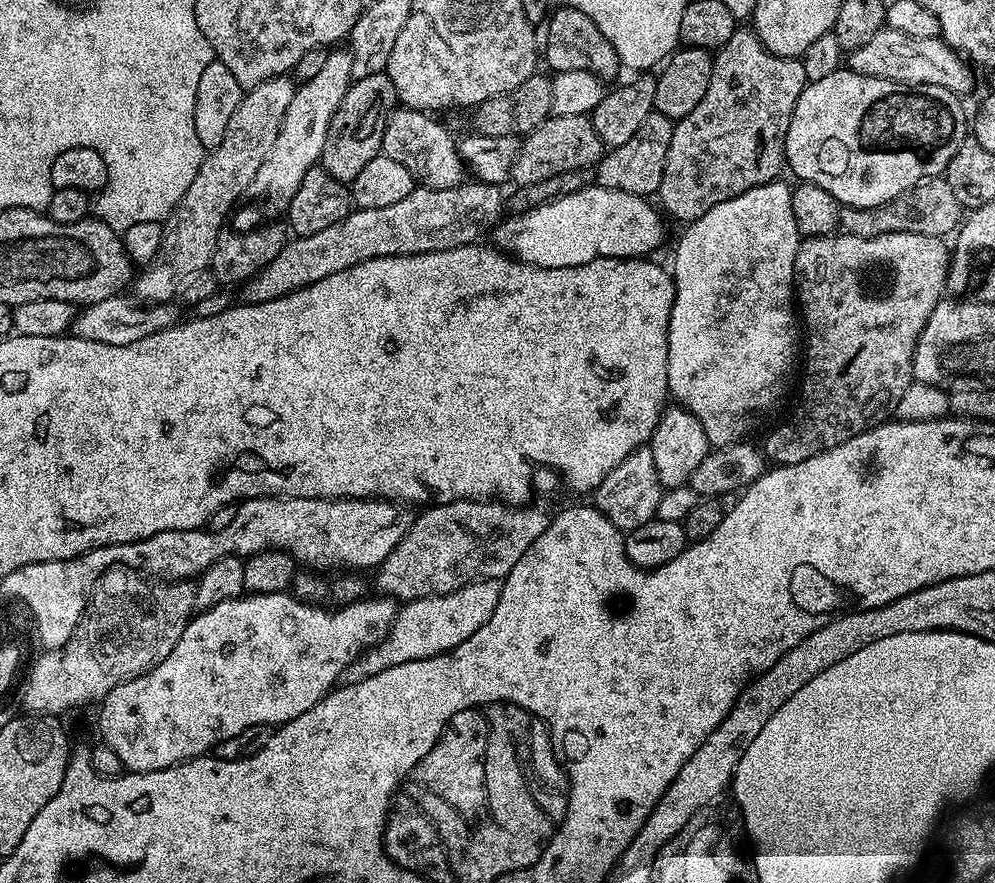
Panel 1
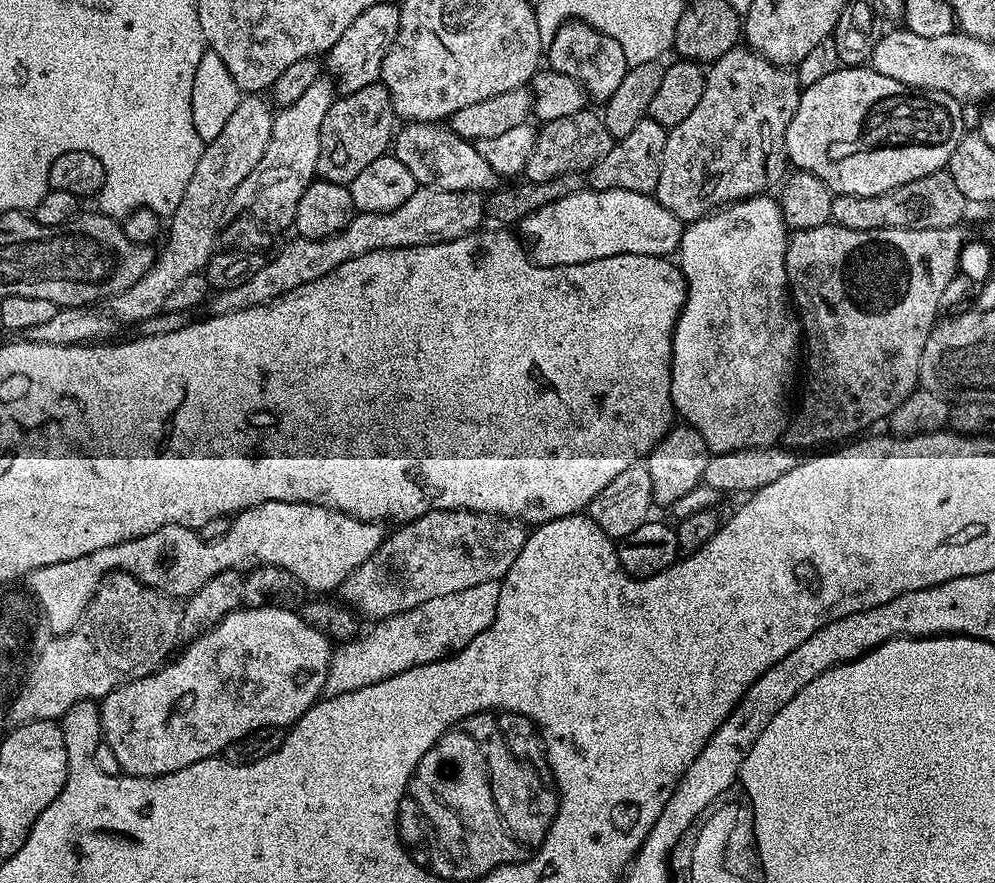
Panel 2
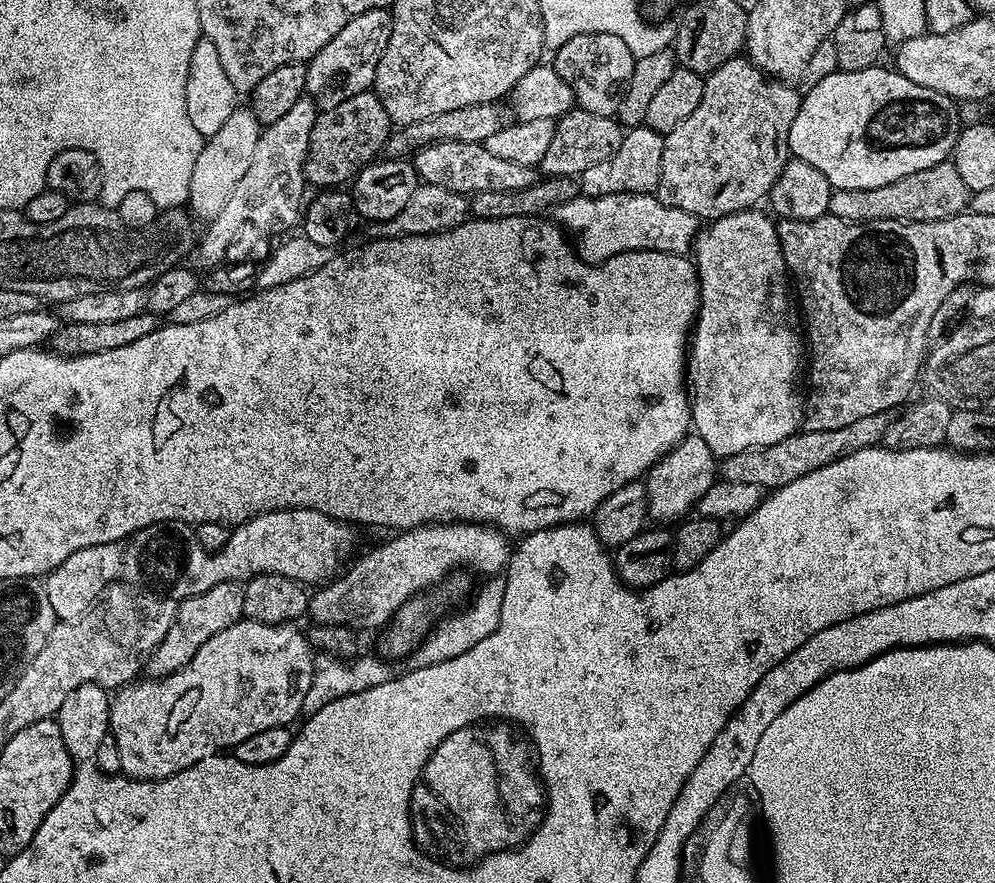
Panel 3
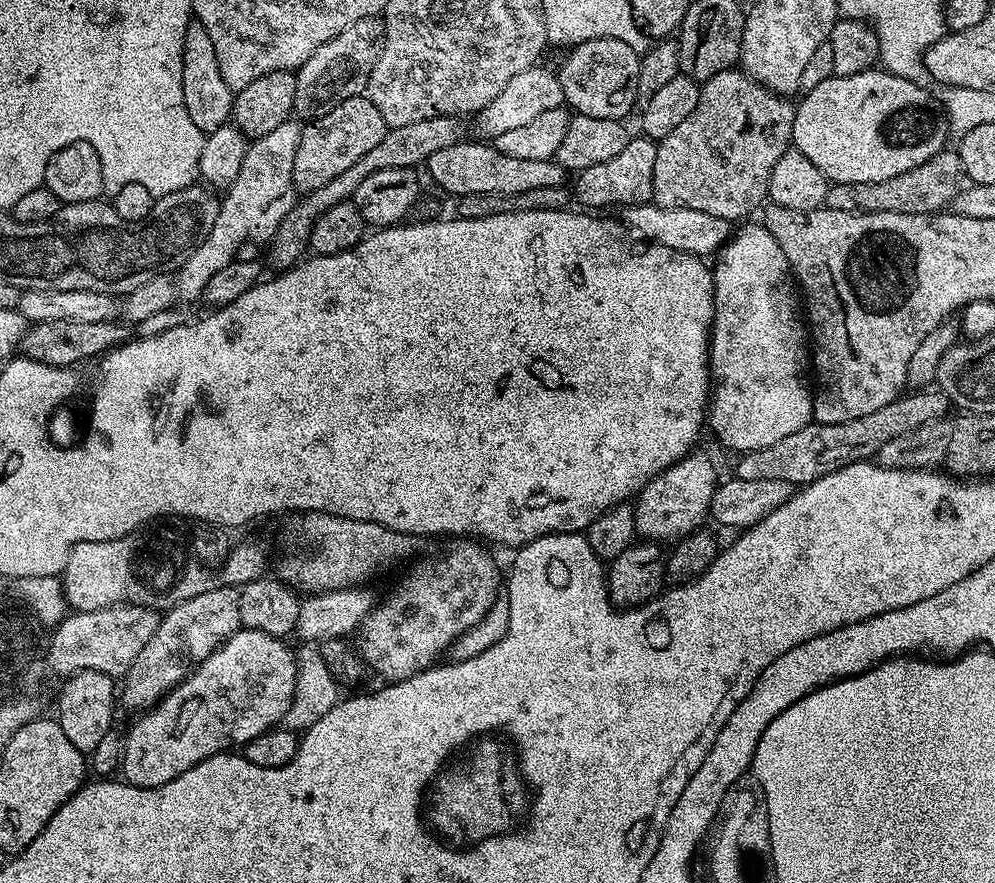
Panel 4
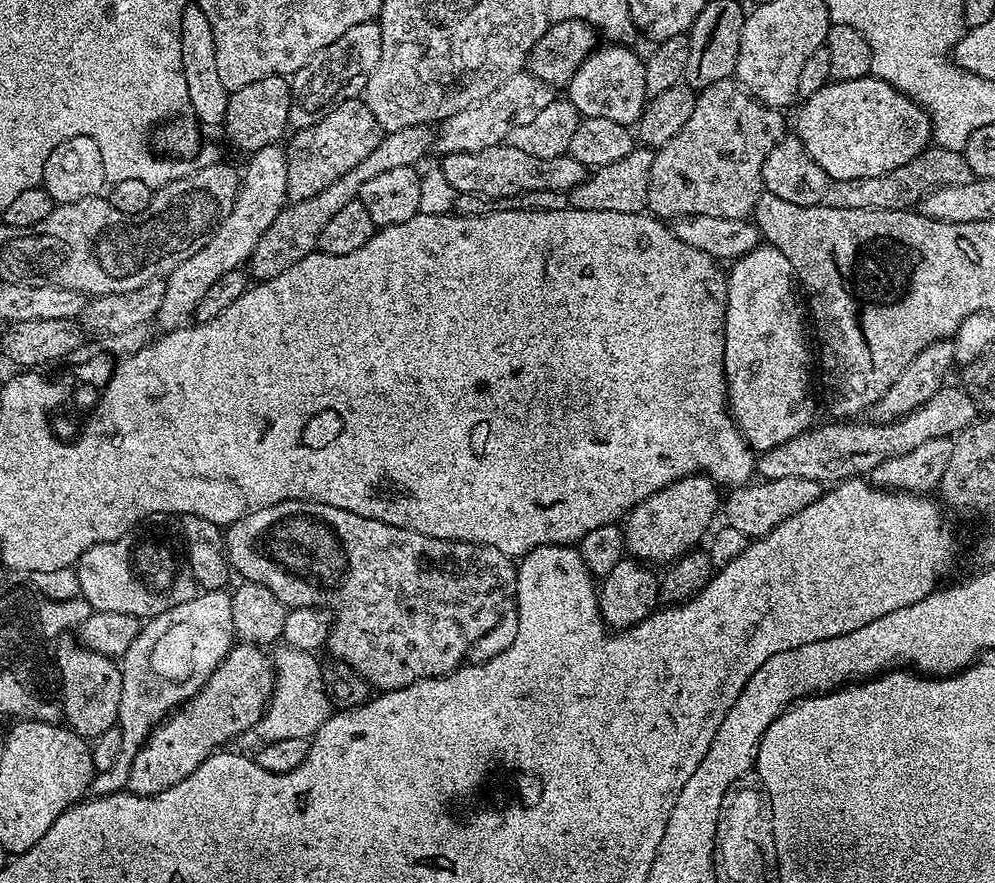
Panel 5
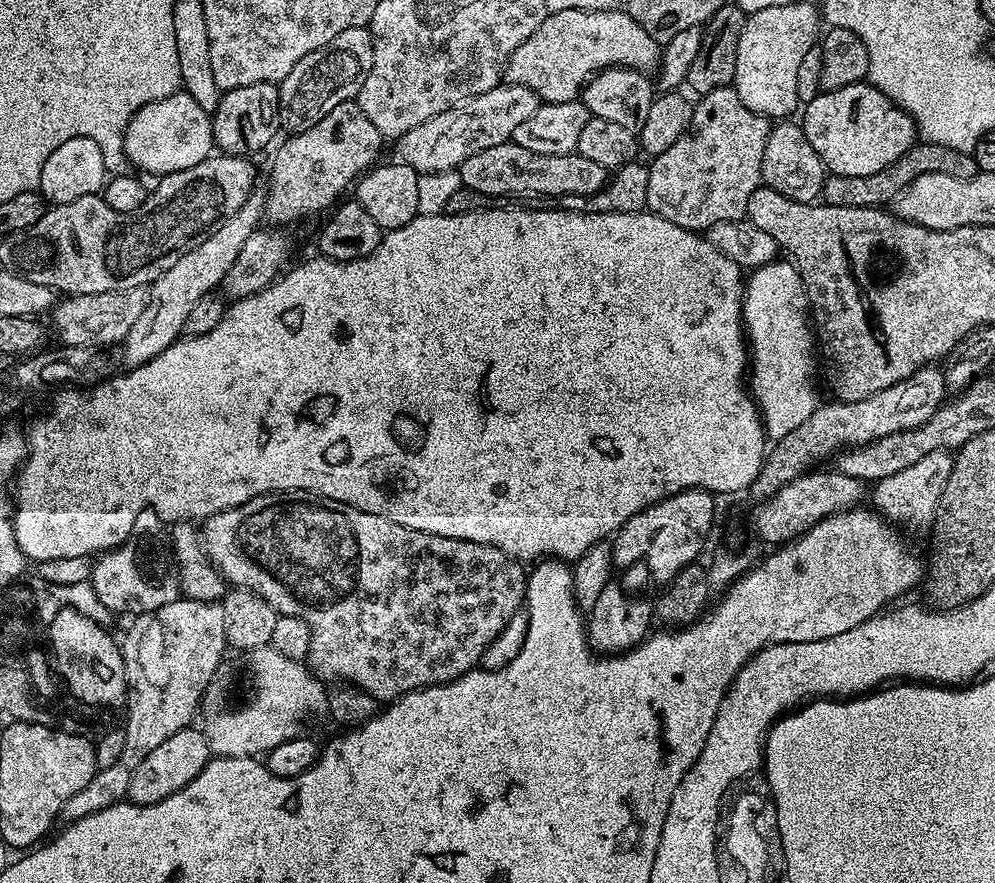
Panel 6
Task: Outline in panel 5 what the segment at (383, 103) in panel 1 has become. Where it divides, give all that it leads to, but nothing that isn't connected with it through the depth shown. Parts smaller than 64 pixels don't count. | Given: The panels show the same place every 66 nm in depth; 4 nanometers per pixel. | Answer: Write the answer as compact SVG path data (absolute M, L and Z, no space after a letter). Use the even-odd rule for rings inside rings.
M360 98L334 106L334 110L330 110L326 118L314 122L314 126L293 131L292 141L286 144L284 153L287 199L295 202L314 198L314 194L326 190L330 182L342 178L346 170L354 170L354 166L358 166L362 158L369 156L374 151L374 146L378 146L381 135L378 118L370 114L370 110Z

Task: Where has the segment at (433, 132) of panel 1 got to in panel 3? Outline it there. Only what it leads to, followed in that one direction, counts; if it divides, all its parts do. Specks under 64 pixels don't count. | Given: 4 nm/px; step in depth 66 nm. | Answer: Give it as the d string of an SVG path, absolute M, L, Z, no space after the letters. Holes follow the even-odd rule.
M438 142L427 144L413 155L416 173L425 184L440 186L460 194L471 194L482 190L526 190L538 179L537 169L522 166L522 162L506 162L490 154L481 144L470 142Z

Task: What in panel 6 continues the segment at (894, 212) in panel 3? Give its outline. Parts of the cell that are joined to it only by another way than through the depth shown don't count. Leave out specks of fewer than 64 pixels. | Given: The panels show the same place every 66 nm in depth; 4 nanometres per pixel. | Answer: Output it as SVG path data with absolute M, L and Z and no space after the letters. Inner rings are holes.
M913 144L898 162L890 162L886 170L878 170L878 174L828 174L824 177L824 185L820 191L823 203L830 206L850 206L851 208L879 208L895 201L914 182L914 178L922 178L924 174L950 174L950 178L974 178L977 174L976 157L973 153L962 150L950 150L950 146Z

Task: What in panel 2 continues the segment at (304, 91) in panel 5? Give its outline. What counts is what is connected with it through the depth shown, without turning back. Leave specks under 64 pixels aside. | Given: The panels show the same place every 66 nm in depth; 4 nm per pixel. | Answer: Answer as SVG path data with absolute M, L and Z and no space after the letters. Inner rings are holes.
M382 2L358 14L358 18L350 22L346 34L342 34L338 42L334 42L334 46L326 54L326 72L340 96L349 96L354 94L354 90L362 90L362 86L370 86L380 80L382 62L398 34L399 21L399 7L395 3L392 5Z

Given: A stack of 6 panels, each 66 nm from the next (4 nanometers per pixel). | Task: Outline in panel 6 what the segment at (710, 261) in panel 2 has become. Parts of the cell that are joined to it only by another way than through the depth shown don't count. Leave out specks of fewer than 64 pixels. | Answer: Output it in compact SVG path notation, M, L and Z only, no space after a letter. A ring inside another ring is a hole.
M777 258L747 277L742 319L750 349L750 375L746 384L760 411L764 435L775 442L801 426L818 405L818 352L814 347L814 325L810 319L808 291L804 289L795 264Z

